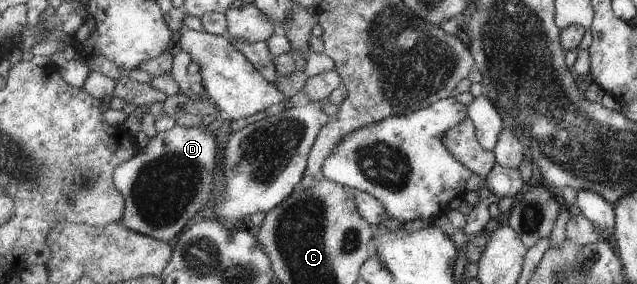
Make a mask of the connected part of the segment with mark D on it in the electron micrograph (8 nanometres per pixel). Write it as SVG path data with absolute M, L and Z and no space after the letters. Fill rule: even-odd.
M176 125L166 132L158 132L149 143L141 148L139 155L117 166L114 173L115 185L126 199L123 223L143 235L160 239L165 243L173 241L184 231L185 225L195 217L198 211L208 207L207 202L213 195L215 181L225 179L223 167L223 148L215 141L214 127L184 127Z

